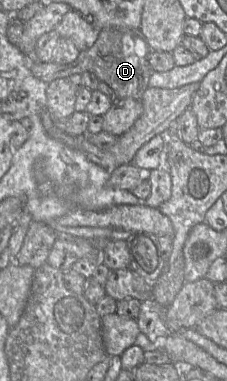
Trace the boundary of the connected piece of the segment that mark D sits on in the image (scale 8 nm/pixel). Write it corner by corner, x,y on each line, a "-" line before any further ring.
106,27
100,30
96,42
80,52
76,60
68,64
55,62
34,62
30,64
32,74
50,83
58,78
67,78
74,74
89,71
98,79
109,85
117,99
134,98
142,100
143,93
149,87
149,79
154,71
149,63
151,49
140,29
125,27

